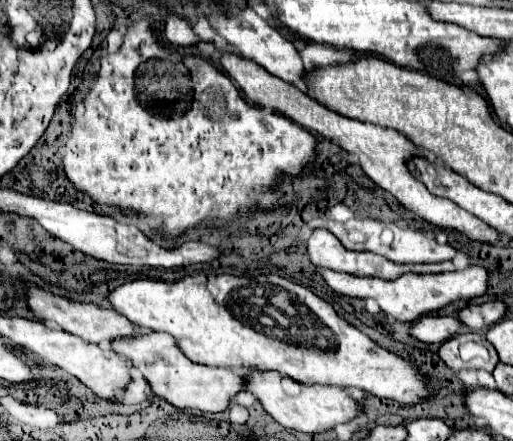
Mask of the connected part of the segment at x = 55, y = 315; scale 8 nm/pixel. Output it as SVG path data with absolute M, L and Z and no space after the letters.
M31 284L25 288L25 294L27 294L27 306L29 310L43 322L49 322L49 324L55 324L59 326L61 330L65 332L71 332L87 342L95 342L100 346L105 346L110 349L111 340L117 338L117 336L131 336L135 326L121 314L117 314L115 310L111 308L101 308L97 304L85 304L85 302L75 302L71 298L65 298L65 296L59 296L59 294L53 294L51 290L47 288L41 288L37 284Z

